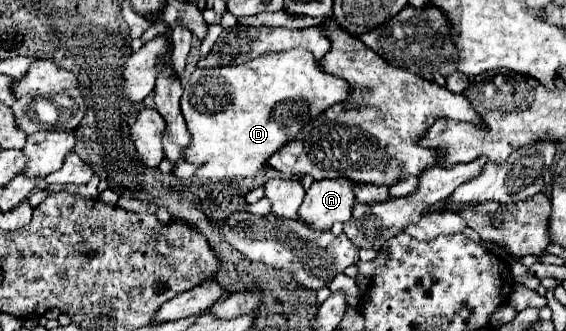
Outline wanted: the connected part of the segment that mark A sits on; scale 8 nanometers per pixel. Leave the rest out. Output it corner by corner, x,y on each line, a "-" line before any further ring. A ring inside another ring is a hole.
346,178
314,182
304,196
300,218
320,230
330,230
334,222
350,220
356,204
354,186
356,182

